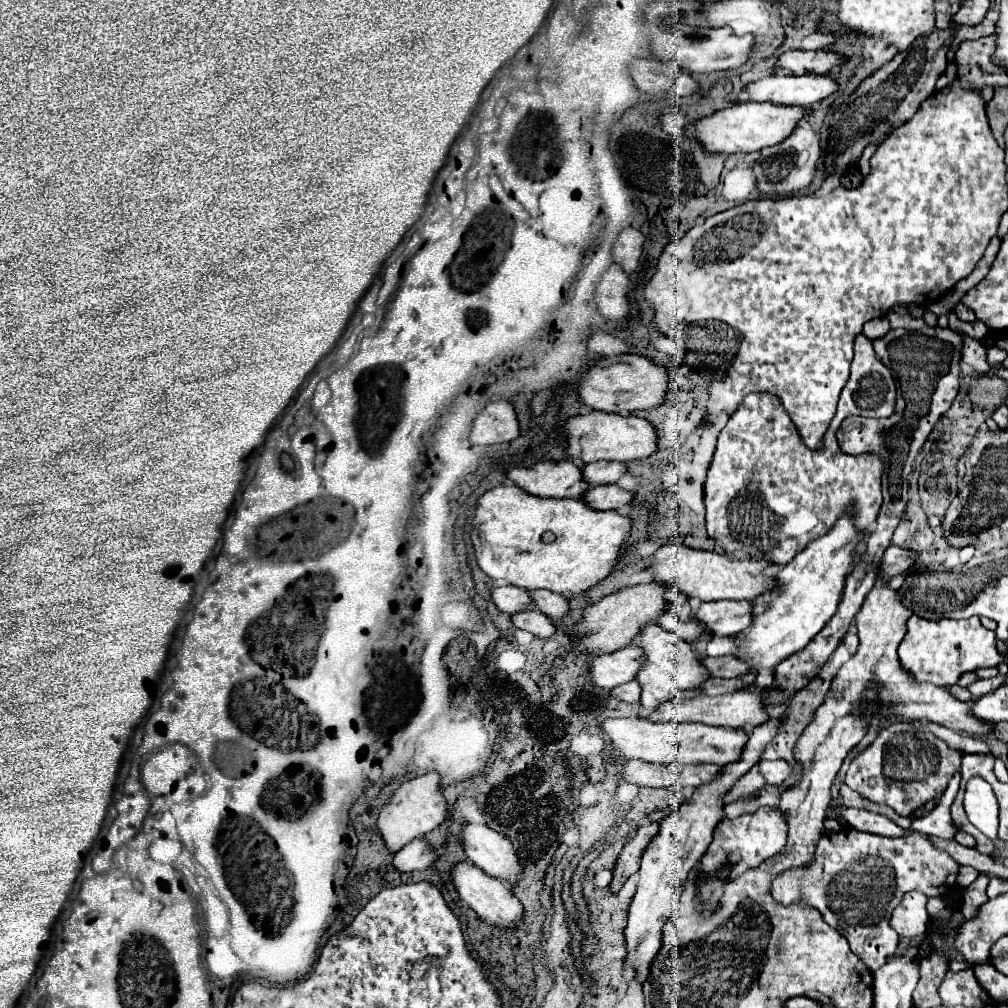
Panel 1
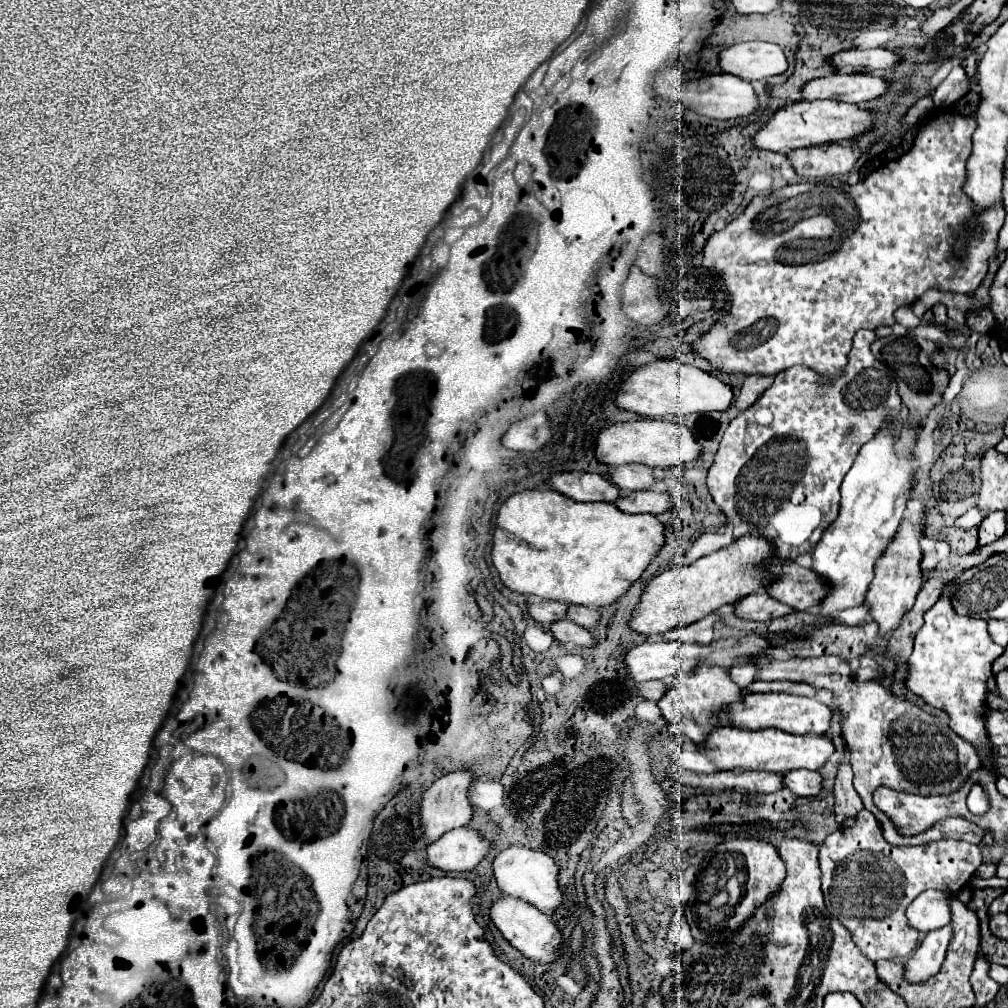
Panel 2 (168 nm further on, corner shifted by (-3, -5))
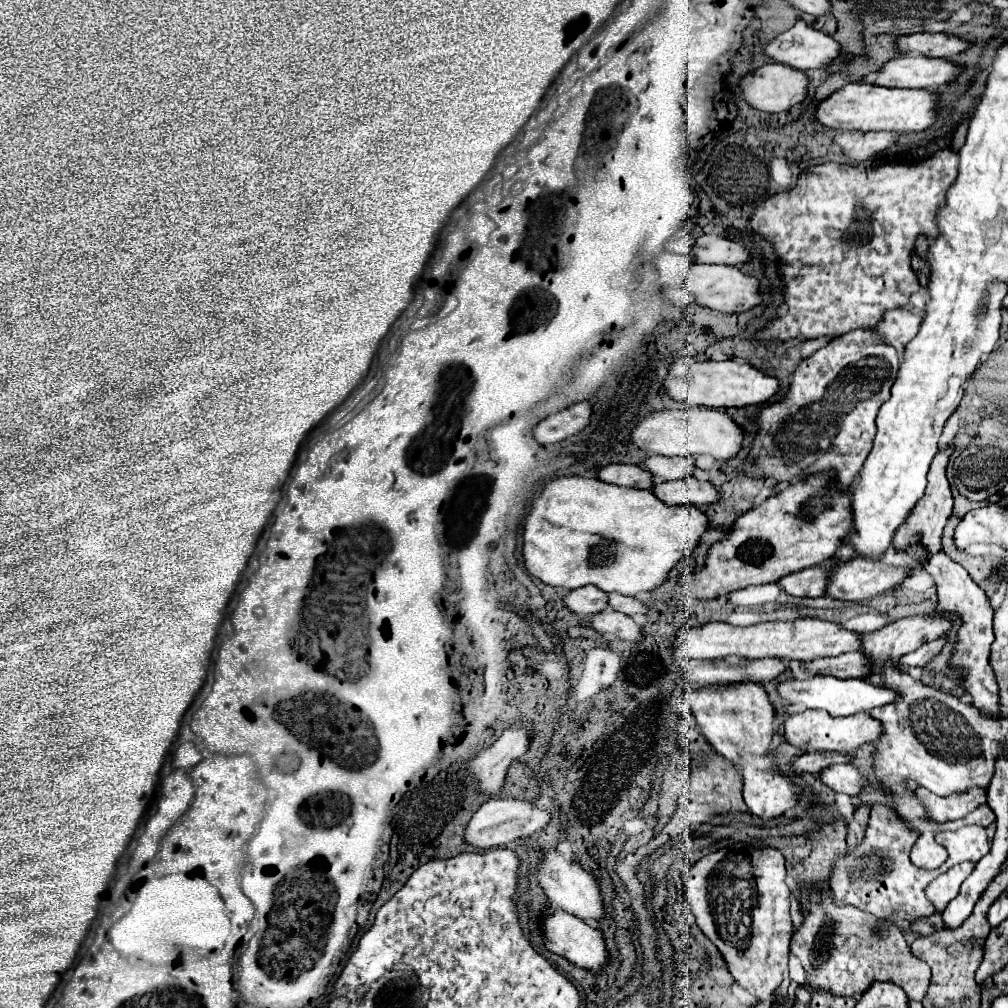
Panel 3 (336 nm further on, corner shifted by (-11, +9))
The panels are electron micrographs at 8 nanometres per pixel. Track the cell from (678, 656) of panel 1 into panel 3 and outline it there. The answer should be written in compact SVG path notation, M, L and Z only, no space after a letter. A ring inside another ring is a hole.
M744 682L744 684L734 684L734 688L688 690L684 694L684 700L692 710L692 714L696 716L696 722L708 744L720 756L724 756L736 768L740 768L744 780L744 790L742 790L744 802L754 816L762 820L782 818L786 810L792 810L798 804L804 786L798 784L790 774L782 774L778 770L774 748L770 746L776 734L774 726L776 710L770 704L768 694L758 684Z

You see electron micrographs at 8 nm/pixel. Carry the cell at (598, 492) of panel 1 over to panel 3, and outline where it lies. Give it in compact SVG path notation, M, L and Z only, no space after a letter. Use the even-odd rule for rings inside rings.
M694 476L672 482L658 482L654 484L652 492L670 506L680 506L680 504L710 506L718 502L718 490L714 488L714 484L706 480L698 480Z

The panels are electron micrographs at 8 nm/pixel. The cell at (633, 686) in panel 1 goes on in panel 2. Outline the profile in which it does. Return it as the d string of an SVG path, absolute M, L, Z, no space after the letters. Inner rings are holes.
M648 680L636 686L636 694L640 694L644 700L650 700L650 702L658 702L664 692L666 692L666 686L660 680Z

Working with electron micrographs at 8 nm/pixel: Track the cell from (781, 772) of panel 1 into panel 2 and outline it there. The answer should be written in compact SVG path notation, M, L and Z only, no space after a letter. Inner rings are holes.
M790 770L782 776L782 784L796 796L816 796L822 788L822 776L812 770Z

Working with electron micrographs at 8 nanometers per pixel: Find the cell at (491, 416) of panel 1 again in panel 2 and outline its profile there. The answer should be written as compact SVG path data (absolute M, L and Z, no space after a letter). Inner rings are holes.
M534 412L510 424L506 434L502 436L502 444L510 450L534 452L542 448L550 440L550 436L552 436L552 428L548 416L544 412Z

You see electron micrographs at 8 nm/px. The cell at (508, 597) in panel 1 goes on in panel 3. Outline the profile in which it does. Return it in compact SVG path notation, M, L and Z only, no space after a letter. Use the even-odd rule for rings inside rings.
M582 586L572 590L564 602L578 616L594 616L608 608L608 594L596 586Z

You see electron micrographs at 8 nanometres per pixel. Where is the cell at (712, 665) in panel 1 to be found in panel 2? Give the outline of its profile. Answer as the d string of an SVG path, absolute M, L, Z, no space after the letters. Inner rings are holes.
M820 656L820 658L792 658L786 662L776 662L776 660L760 660L760 662L750 662L756 668L756 676L754 680L790 680L790 682L808 682L808 686L812 688L828 688L834 692L836 698L836 706L840 708L842 714L842 736L848 742L850 750L852 750L852 770L854 770L854 788L860 794L866 810L870 810L876 820L882 824L884 828L884 838L890 844L898 844L898 846L914 846L914 844L924 844L930 840L942 840L942 838L954 838L954 840L964 840L964 842L972 842L972 844L980 844L984 832L976 826L970 824L964 818L944 818L940 822L936 822L936 826L932 826L930 830L926 830L924 834L918 836L902 836L894 826L892 820L872 802L872 794L878 786L888 786L892 790L898 792L912 792L912 794L924 794L924 796L942 796L942 794L952 794L958 788L962 788L964 780L980 768L980 756L976 754L974 746L964 742L956 732L952 732L946 724L942 724L938 718L930 716L928 712L908 704L904 698L894 696L892 692L884 690L876 680L870 682L856 682L850 680L850 664L838 656Z

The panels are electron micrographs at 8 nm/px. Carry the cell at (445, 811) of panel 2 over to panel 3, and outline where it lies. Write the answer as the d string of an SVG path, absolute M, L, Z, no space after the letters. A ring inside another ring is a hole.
M510 726L490 748L468 762L468 770L480 782L484 792L496 794L500 790L510 764L528 752L532 734L532 726Z

